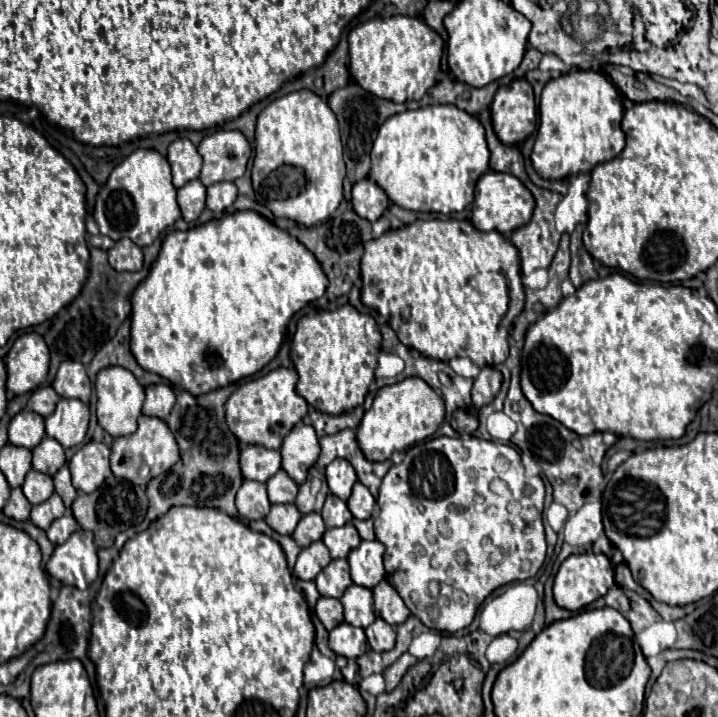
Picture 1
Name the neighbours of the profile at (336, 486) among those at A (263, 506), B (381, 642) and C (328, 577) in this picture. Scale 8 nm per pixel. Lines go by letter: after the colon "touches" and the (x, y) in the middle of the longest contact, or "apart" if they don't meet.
A: apart
B: apart
C: apart

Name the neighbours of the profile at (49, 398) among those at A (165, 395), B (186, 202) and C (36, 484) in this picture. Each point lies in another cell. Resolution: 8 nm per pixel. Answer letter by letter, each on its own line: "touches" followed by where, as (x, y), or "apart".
A: apart
B: apart
C: apart

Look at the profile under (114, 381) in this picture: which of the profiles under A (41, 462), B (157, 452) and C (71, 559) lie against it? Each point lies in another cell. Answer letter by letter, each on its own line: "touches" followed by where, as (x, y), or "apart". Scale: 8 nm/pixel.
A: apart
B: touches (134, 431)
C: apart

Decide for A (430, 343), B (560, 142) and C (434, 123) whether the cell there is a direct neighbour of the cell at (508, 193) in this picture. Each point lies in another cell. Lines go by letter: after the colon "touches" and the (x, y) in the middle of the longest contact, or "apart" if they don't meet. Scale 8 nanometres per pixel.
A: touches (485, 231)
B: apart
C: touches (475, 186)

